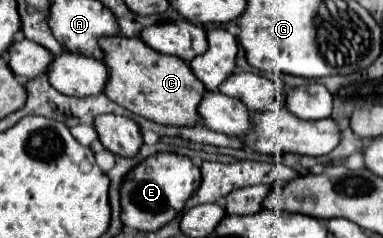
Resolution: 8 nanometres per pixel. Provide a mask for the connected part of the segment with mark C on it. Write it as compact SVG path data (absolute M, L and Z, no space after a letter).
M122 34L104 36L98 40L98 44L104 52L104 64L108 68L104 94L110 100L124 106L132 114L158 124L184 126L196 124L200 120L196 108L206 88L198 84L184 60L152 50L148 44L142 42L142 38L126 38Z

